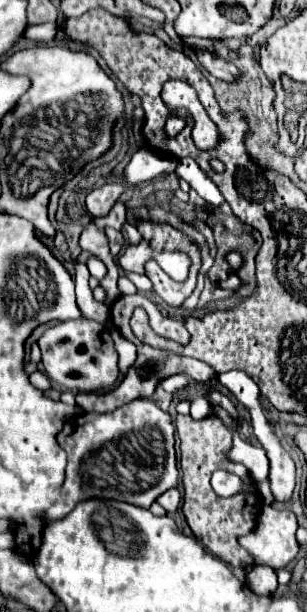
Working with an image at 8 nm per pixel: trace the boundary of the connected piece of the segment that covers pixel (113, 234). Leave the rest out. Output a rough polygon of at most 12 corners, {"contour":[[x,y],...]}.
{"contour":[[106,229],[110,251],[114,257],[124,247],[124,235],[114,229]]}

